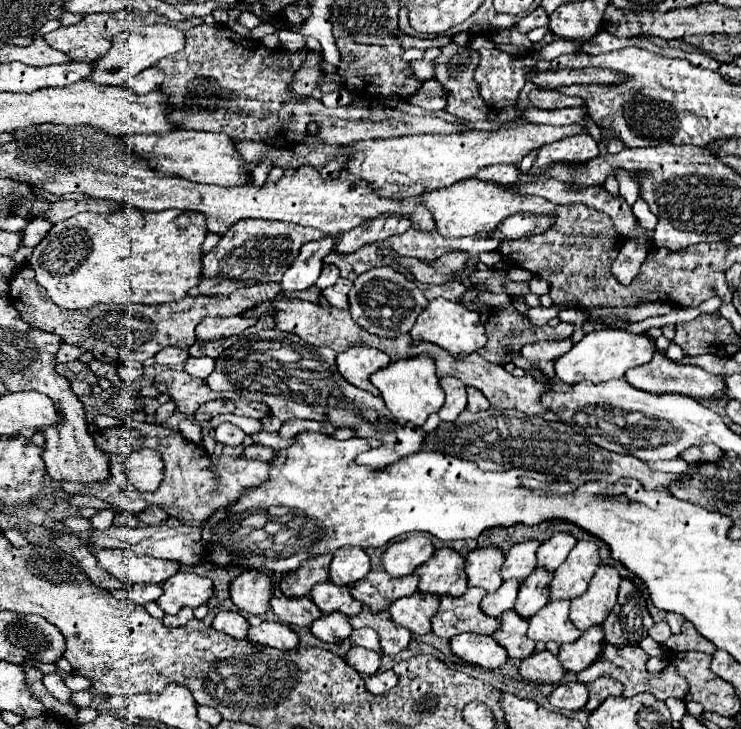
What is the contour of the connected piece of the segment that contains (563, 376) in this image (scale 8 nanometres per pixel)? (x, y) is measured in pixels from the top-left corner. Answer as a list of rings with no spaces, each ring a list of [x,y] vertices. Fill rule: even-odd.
[[[600,329],[584,335],[582,341],[578,341],[568,353],[554,359],[554,369],[556,377],[566,385],[576,385],[582,379],[592,383],[604,383],[610,379],[622,379],[626,369],[648,363],[652,359],[652,353],[654,347],[648,339],[644,339],[644,335],[634,335],[620,329]]]

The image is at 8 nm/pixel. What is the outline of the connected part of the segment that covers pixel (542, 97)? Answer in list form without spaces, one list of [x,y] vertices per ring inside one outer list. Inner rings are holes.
[[[536,87],[530,91],[530,103],[538,109],[562,109],[562,107],[582,107],[584,99],[566,97],[558,91],[540,91]]]

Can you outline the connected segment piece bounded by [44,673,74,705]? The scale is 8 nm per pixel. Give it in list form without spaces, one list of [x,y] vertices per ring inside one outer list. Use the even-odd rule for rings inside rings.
[[[52,673],[52,675],[44,675],[44,685],[48,689],[48,693],[58,699],[60,703],[68,703],[68,705],[74,705],[72,701],[72,691],[66,687],[66,683],[62,681],[62,677],[58,673]]]

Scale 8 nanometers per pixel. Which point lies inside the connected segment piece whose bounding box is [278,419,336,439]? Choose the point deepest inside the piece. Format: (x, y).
(289, 428)

